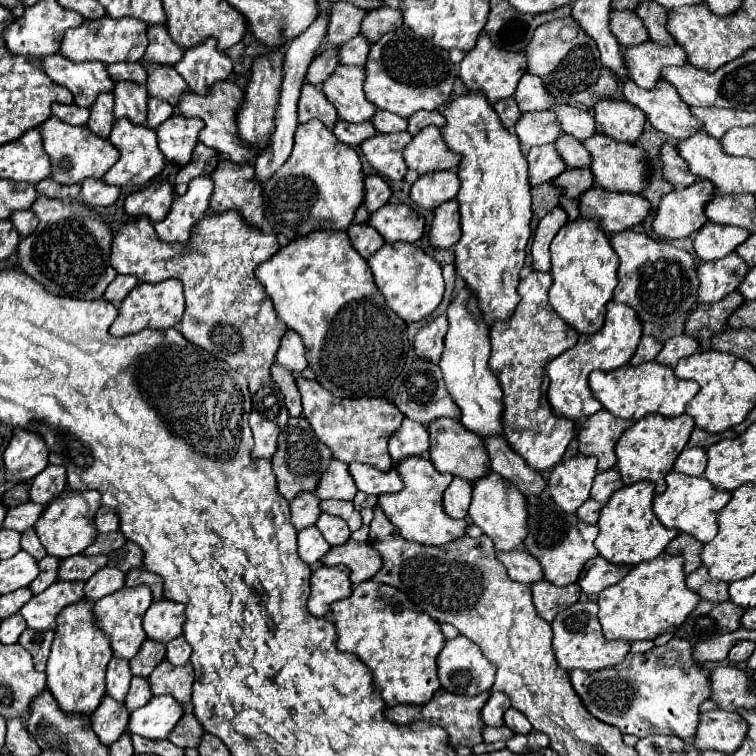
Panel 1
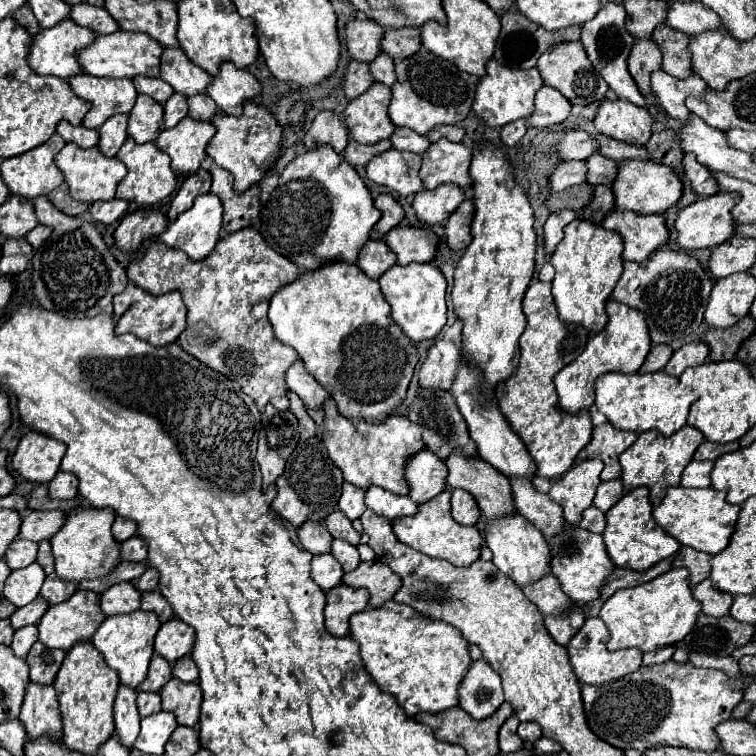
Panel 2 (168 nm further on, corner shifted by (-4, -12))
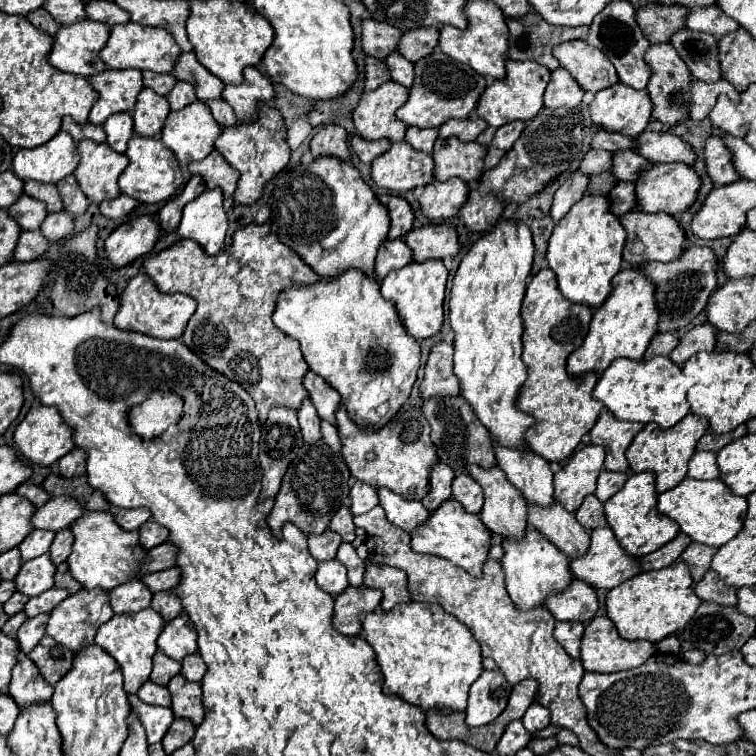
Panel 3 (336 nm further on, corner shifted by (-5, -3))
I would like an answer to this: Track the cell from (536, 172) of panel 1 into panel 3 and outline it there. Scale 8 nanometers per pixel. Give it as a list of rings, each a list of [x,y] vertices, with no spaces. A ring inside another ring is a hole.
[[[590,149],[586,153],[586,157],[582,159],[580,167],[578,167],[578,173],[584,173],[584,175],[594,175],[594,173],[602,173],[602,171],[608,171],[610,165],[612,165],[612,153],[608,151],[596,151],[596,149]]]

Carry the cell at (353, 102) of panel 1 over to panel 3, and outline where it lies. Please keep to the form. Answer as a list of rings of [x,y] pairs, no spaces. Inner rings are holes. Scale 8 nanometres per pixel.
[[[386,81],[378,89],[362,93],[358,107],[352,113],[358,135],[368,141],[382,137],[402,141],[406,125],[394,113],[406,101],[406,95],[408,89],[396,81]]]

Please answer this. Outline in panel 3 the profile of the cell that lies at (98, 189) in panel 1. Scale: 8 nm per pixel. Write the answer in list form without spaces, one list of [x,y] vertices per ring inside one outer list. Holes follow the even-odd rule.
[[[120,195],[116,199],[106,199],[100,203],[100,213],[108,219],[122,219],[126,217],[134,207],[136,207],[136,199],[128,197],[128,195]]]

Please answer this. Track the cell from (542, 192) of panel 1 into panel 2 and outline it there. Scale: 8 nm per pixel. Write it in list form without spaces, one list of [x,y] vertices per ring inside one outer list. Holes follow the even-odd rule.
[[[579,184],[577,188],[567,188],[561,194],[551,194],[551,198],[547,200],[547,208],[551,212],[557,212],[561,208],[573,208],[575,212],[581,212],[591,198],[593,198],[593,186]]]

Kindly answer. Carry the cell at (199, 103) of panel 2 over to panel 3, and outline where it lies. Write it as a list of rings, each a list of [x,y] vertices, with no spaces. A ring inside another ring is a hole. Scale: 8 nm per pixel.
[[[210,99],[206,101],[214,119],[226,127],[222,129],[222,133],[218,135],[214,147],[222,153],[222,157],[234,167],[238,169],[240,173],[240,179],[238,179],[238,187],[236,187],[236,193],[234,193],[234,199],[236,199],[236,205],[250,205],[254,203],[260,195],[262,195],[262,189],[264,185],[278,173],[286,167],[288,159],[290,159],[290,149],[288,149],[288,143],[286,143],[286,129],[280,125],[280,123],[272,123],[270,121],[270,107],[264,105],[264,103],[258,103],[258,121],[254,123],[236,123],[236,115],[234,115],[234,109],[224,101],[224,99]]]

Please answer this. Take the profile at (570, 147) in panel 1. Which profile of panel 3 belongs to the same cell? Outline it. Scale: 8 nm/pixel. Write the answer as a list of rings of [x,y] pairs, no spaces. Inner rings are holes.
[[[626,149],[618,151],[612,157],[612,173],[618,181],[636,181],[638,175],[650,165],[644,157],[640,157],[636,151]]]

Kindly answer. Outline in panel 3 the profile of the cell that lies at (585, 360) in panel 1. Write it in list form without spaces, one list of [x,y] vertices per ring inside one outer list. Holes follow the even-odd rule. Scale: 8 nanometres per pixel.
[[[624,269],[614,277],[612,293],[604,301],[604,305],[594,311],[594,317],[590,321],[590,331],[582,347],[576,349],[566,361],[568,375],[582,377],[590,371],[596,373],[598,369],[606,369],[618,357],[634,361],[642,359],[652,337],[656,335],[656,325],[658,325],[658,311],[652,289],[654,285],[646,279],[646,275],[636,269]]]

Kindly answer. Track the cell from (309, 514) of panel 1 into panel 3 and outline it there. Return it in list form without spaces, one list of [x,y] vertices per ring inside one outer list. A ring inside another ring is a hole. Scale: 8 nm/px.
[[[326,529],[320,535],[308,535],[308,549],[316,561],[334,559],[340,543],[342,543],[342,537],[330,529]]]

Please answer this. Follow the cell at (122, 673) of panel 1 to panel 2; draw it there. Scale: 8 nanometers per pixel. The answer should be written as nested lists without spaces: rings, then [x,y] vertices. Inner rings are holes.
[[[121,686],[119,694],[115,698],[115,736],[119,738],[121,746],[127,750],[133,750],[133,744],[139,736],[139,712],[135,706],[137,692],[133,688]]]

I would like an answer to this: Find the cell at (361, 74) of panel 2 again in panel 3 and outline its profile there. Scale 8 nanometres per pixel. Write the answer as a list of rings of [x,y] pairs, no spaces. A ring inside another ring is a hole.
[[[366,57],[366,81],[364,81],[364,89],[372,91],[378,85],[386,83],[390,79],[390,71],[386,67],[384,61],[374,59],[374,57]]]

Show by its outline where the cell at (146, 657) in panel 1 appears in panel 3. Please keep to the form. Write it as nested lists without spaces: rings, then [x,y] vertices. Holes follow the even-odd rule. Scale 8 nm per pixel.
[[[156,651],[154,655],[154,669],[150,675],[150,681],[154,681],[156,685],[168,685],[168,681],[180,673],[180,663],[174,661],[172,657],[168,657],[162,651]]]

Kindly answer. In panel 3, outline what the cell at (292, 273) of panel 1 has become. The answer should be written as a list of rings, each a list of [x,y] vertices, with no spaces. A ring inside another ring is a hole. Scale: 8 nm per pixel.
[[[346,269],[338,277],[318,279],[314,285],[292,285],[284,289],[276,301],[274,325],[292,339],[300,341],[304,361],[312,369],[304,375],[304,389],[308,391],[308,397],[312,399],[320,419],[336,423],[334,411],[342,397],[350,419],[358,423],[358,427],[384,427],[410,397],[410,389],[420,367],[420,345],[406,333],[394,303],[382,297],[380,283],[364,271]]]

